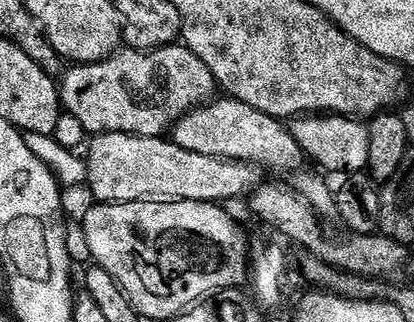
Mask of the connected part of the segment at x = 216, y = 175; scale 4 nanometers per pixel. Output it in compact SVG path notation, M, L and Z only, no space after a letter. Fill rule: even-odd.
M100 133L90 138L86 149L85 185L91 188L94 200L99 203L161 200L228 203L234 197L246 198L261 184L260 170L254 164L197 155L193 151L185 151L185 147L176 145L174 140L166 136Z

